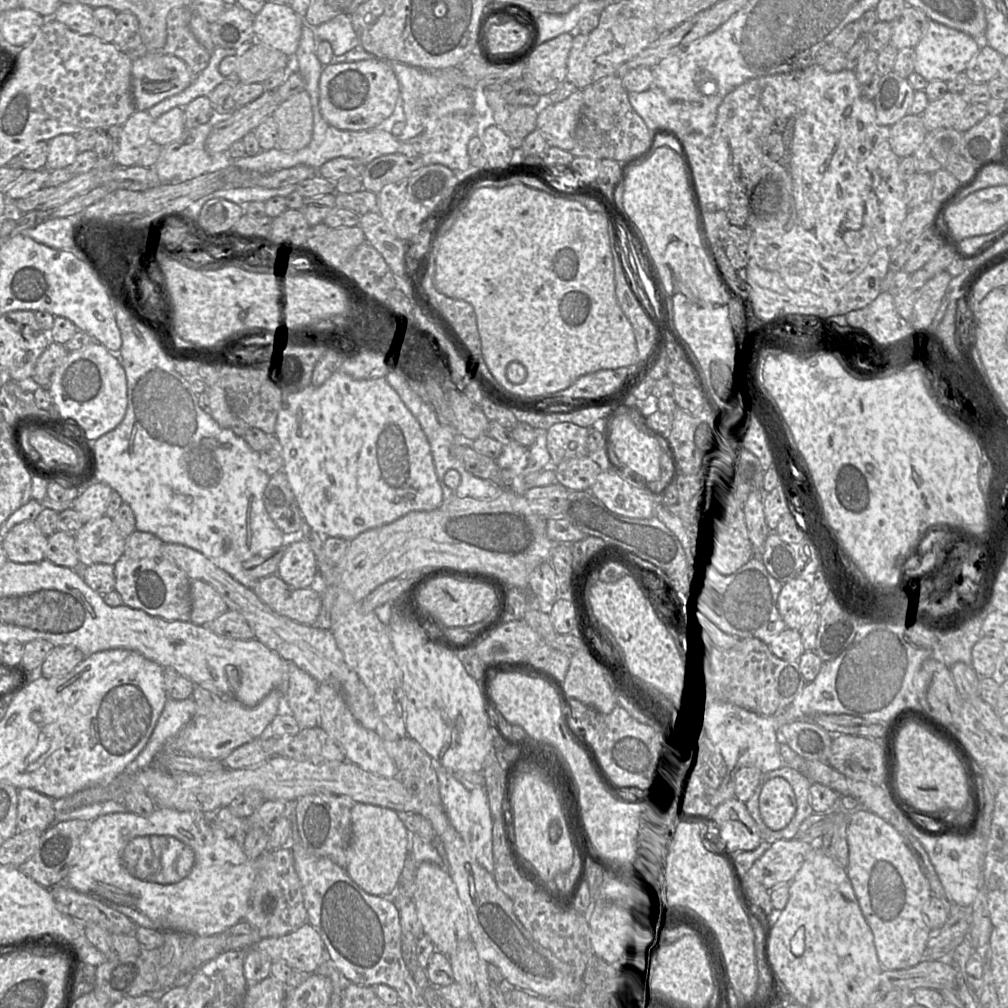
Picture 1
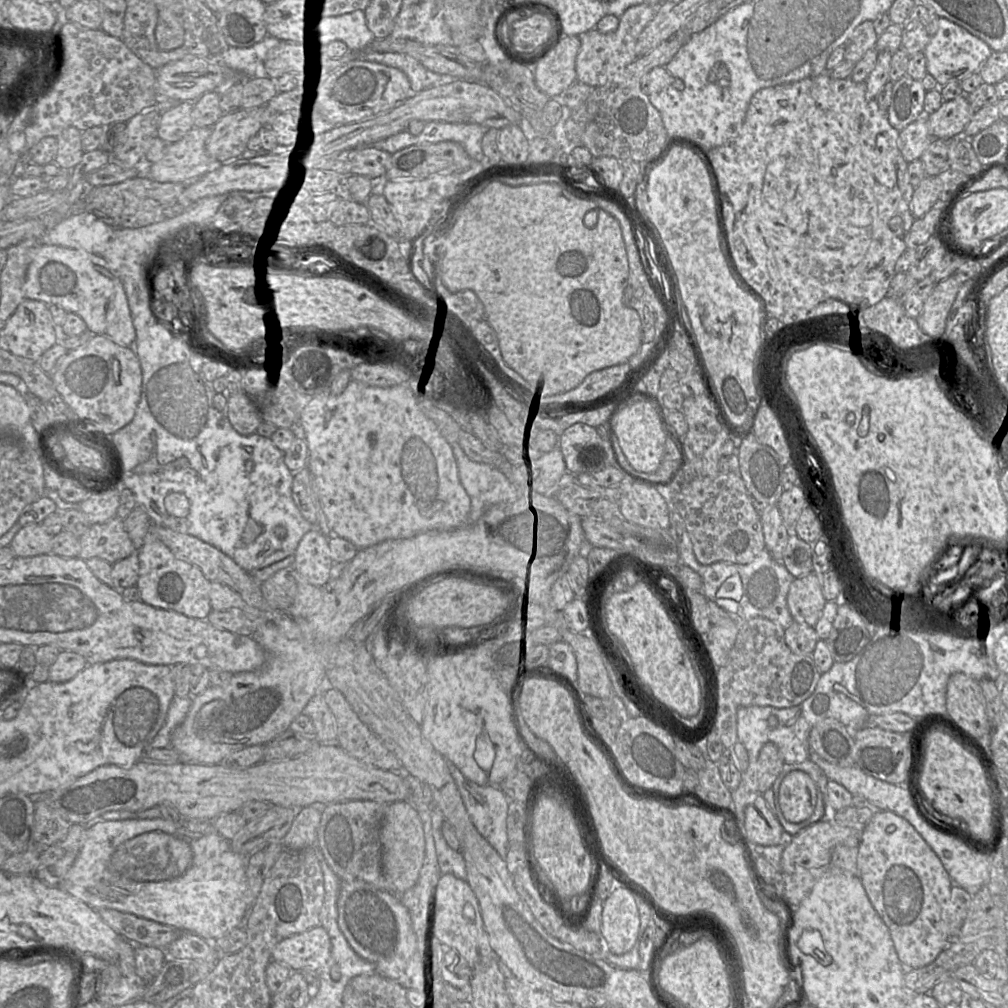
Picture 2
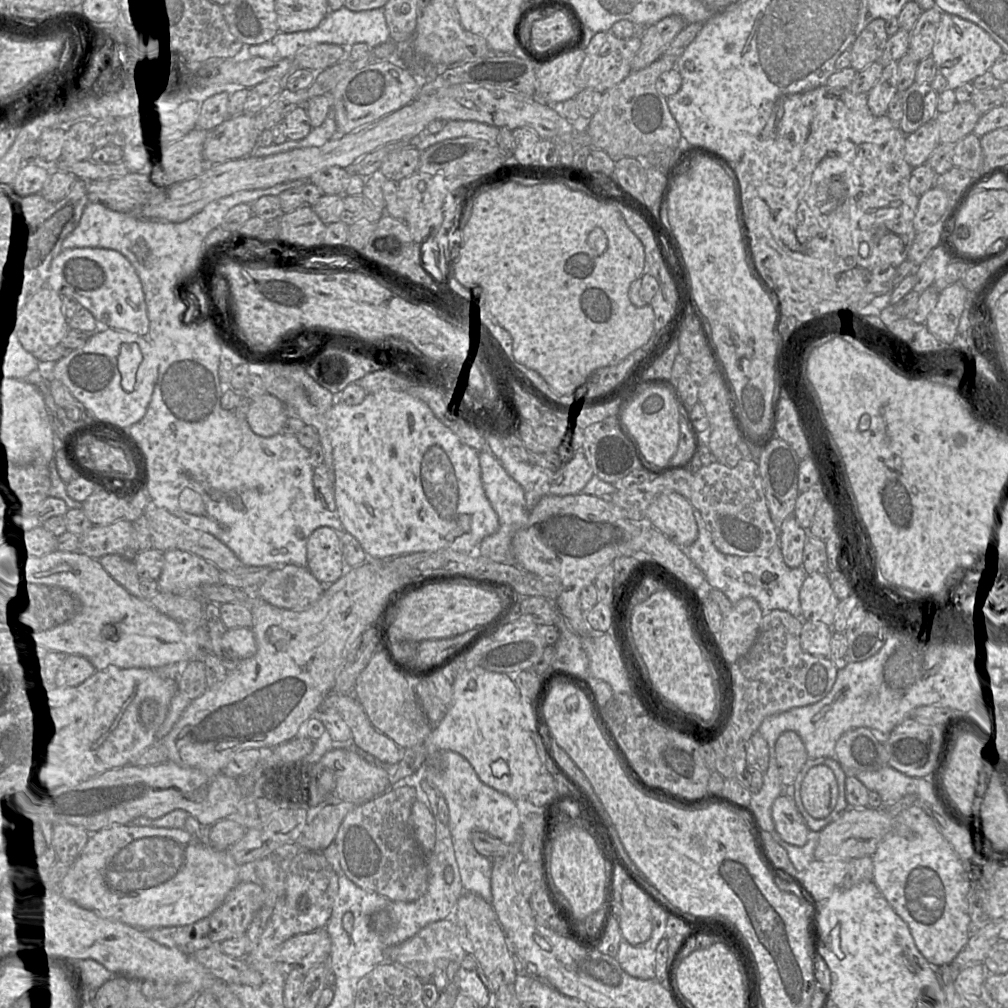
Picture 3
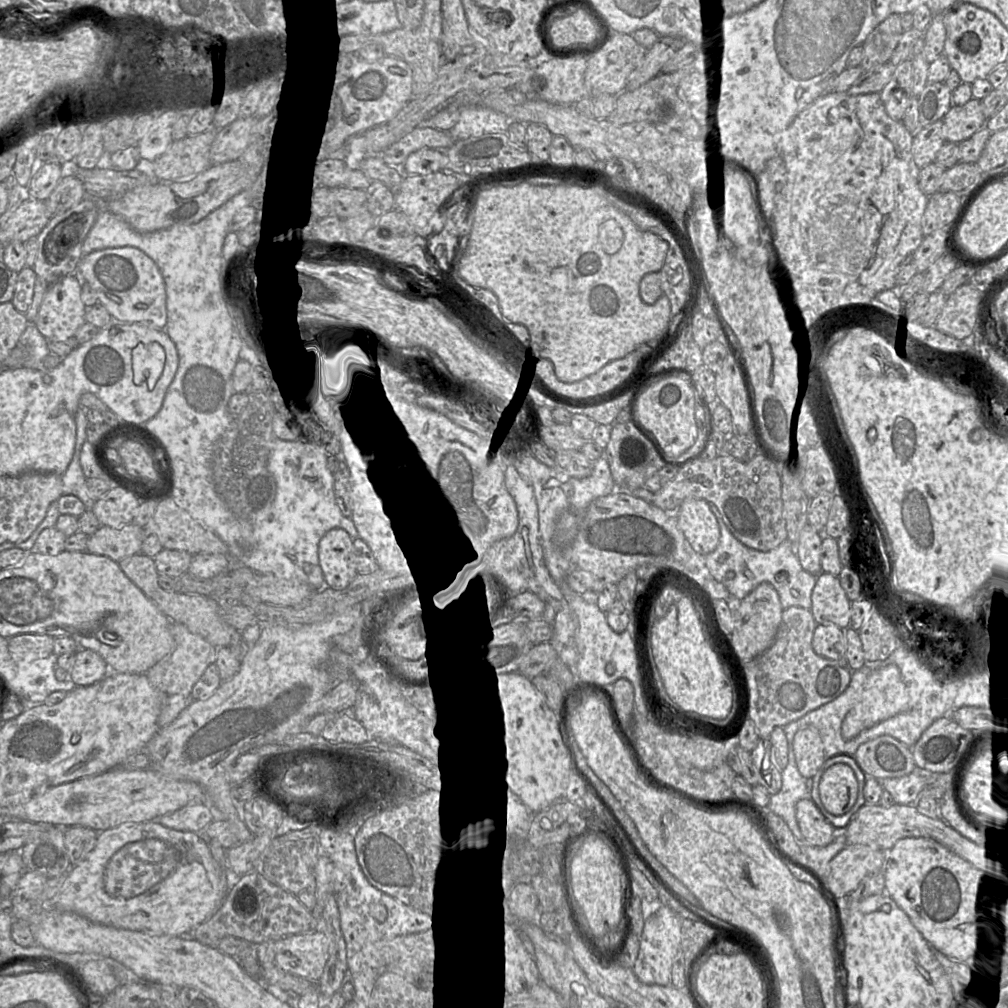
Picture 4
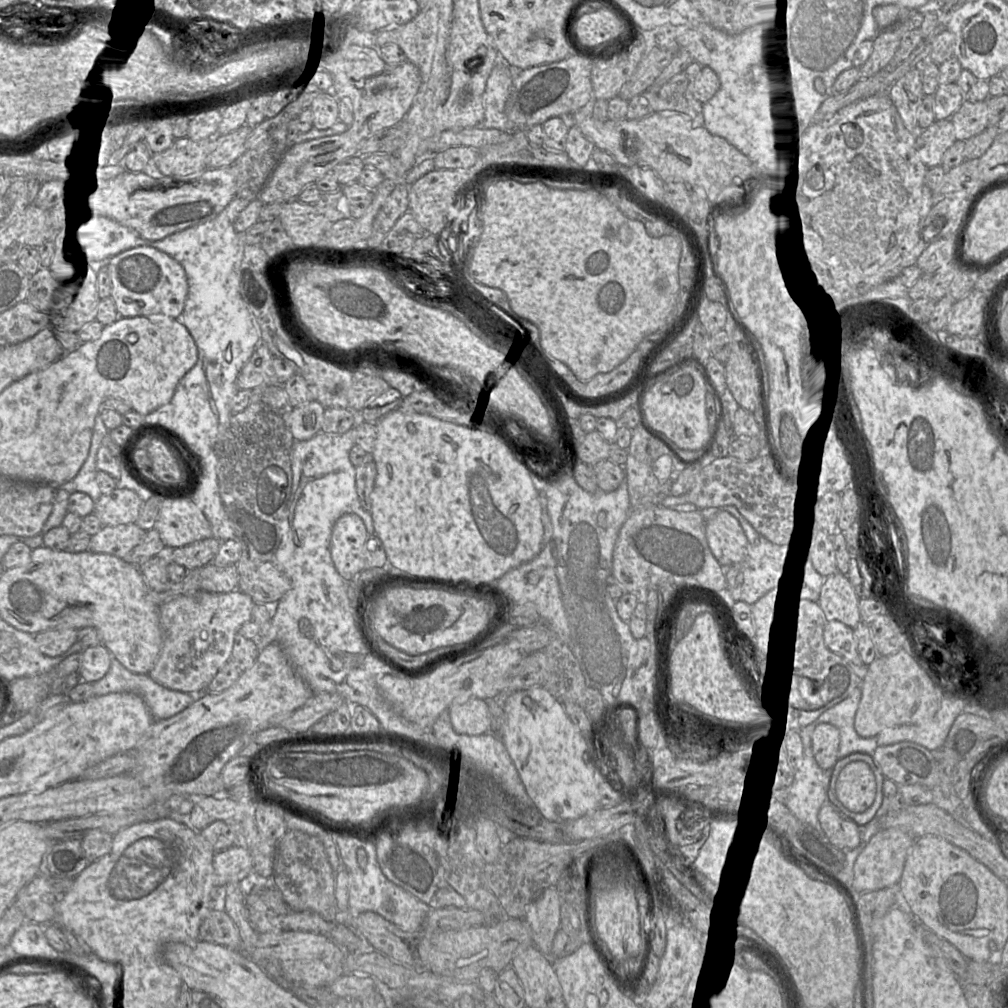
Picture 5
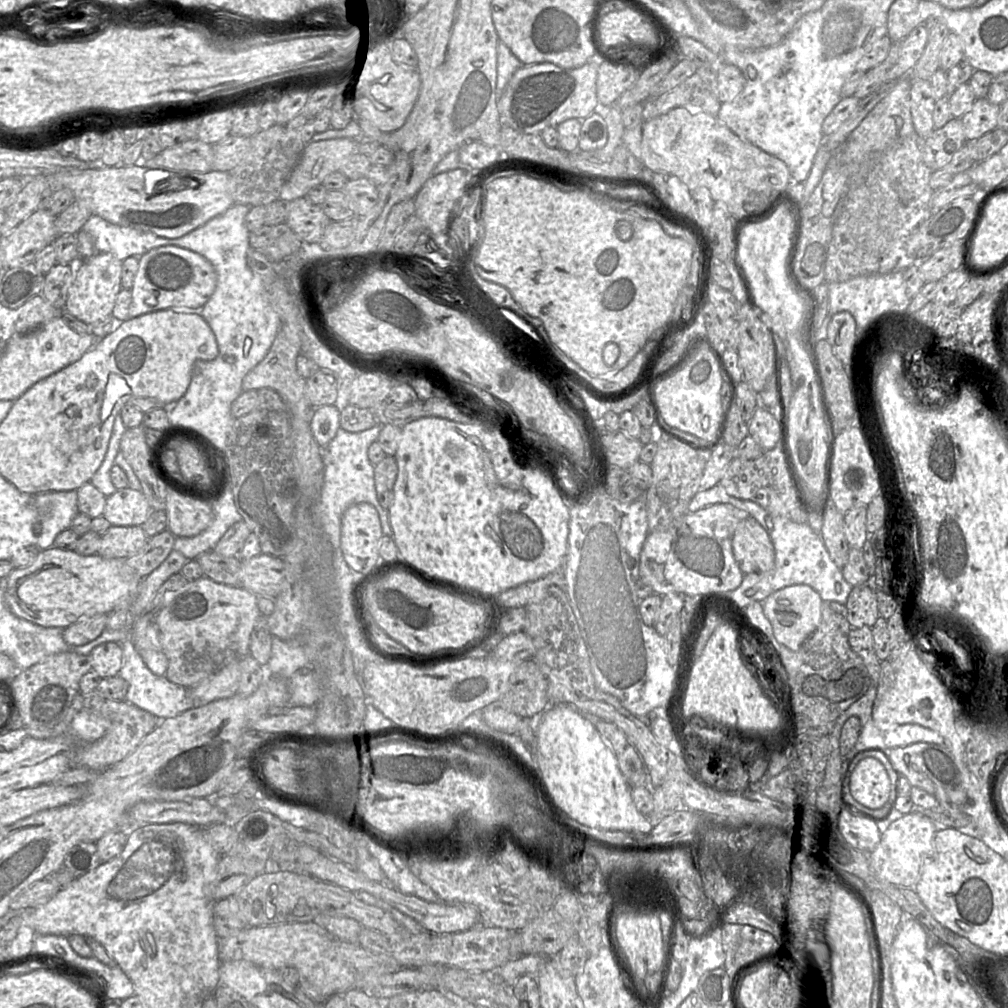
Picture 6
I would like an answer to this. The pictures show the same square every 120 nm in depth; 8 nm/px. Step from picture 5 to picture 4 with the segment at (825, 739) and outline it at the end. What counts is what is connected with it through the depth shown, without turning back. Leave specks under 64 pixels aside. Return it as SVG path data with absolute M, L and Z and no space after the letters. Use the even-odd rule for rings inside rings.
M814 727L796 732L791 742L791 750L797 769L804 778L812 778L825 762L822 739Z

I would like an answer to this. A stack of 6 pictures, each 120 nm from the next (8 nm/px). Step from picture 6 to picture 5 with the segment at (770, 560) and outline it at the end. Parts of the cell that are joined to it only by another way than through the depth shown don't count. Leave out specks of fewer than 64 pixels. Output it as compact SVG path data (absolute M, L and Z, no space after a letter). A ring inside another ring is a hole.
M723 509L706 522L705 536L722 567L733 566L747 553L748 540L739 521Z

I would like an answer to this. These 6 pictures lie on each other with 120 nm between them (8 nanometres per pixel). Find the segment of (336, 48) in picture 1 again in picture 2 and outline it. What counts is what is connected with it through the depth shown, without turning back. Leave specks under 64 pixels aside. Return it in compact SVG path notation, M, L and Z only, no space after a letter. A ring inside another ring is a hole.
M356 10L340 16L328 13L314 15L308 30L308 43L324 50L329 57L330 48L343 42L352 52L364 51L375 39L366 24L364 10Z

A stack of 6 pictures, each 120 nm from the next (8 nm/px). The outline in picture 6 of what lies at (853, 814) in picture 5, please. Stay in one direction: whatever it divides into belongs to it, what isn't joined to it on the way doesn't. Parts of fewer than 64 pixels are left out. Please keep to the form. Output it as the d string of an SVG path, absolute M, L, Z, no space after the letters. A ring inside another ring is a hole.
M880 750L858 753L848 768L843 780L843 795L850 808L856 809L874 820L883 820L895 808L899 773L894 769L889 757Z

